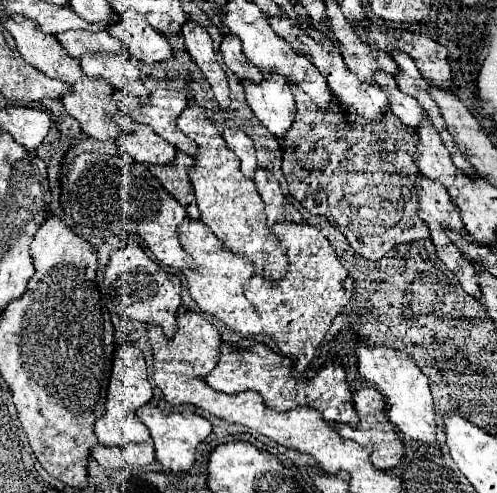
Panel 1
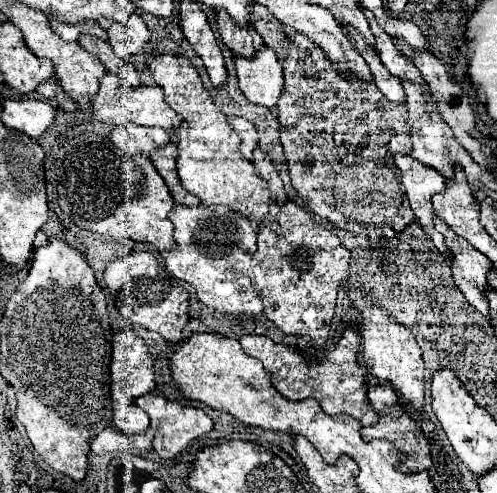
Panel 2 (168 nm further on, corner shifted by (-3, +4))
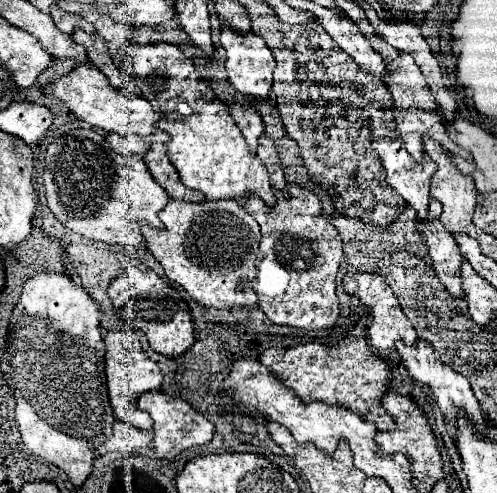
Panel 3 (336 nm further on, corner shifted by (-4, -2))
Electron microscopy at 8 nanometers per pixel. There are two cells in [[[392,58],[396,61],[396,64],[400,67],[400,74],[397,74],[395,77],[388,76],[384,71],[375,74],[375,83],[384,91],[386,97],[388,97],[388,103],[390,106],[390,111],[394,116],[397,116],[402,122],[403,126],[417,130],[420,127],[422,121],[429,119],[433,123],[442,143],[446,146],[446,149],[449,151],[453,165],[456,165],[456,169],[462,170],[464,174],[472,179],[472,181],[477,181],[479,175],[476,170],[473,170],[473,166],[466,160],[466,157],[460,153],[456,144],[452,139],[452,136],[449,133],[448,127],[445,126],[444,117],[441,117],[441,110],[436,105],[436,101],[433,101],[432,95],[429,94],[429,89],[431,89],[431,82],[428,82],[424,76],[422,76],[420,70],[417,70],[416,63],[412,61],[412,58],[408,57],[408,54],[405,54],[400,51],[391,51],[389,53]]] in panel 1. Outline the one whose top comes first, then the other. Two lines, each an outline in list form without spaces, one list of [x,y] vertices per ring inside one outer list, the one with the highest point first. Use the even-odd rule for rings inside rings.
[[[391,51],[389,55],[394,58],[401,70],[400,74],[395,76],[400,90],[408,96],[413,96],[418,104],[420,104],[420,107],[425,110],[427,119],[433,123],[438,131],[442,143],[444,143],[444,146],[446,146],[452,157],[453,165],[456,165],[456,169],[462,170],[472,181],[477,181],[479,175],[476,170],[473,170],[473,166],[466,160],[466,157],[460,153],[456,144],[454,144],[448,127],[445,126],[444,117],[441,117],[440,108],[436,105],[436,101],[433,101],[432,95],[429,94],[431,82],[428,82],[422,76],[420,70],[417,70],[416,63],[412,61],[412,58],[408,57],[408,54],[400,51]]]
[[[384,71],[375,74],[375,83],[388,97],[390,111],[397,116],[403,126],[417,130],[422,121],[427,119],[425,110],[413,96],[408,96],[400,90],[395,77],[388,76]]]

